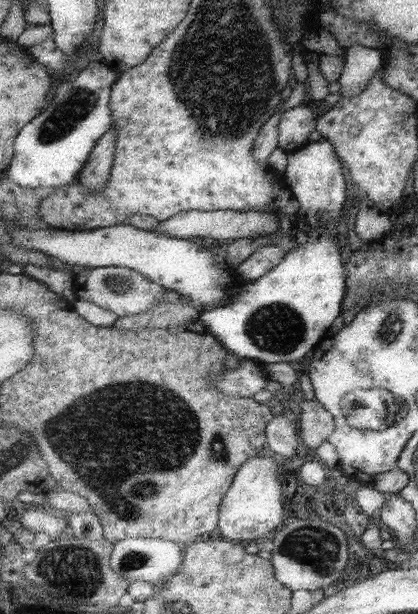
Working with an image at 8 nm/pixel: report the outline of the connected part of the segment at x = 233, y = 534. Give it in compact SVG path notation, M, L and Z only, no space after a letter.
M276 455L256 456L243 464L222 502L220 528L217 534L223 534L223 538L229 541L263 544L265 534L271 534L283 522L285 504L283 504L283 486L279 482L279 468L281 468L279 464L281 464L280 458Z

